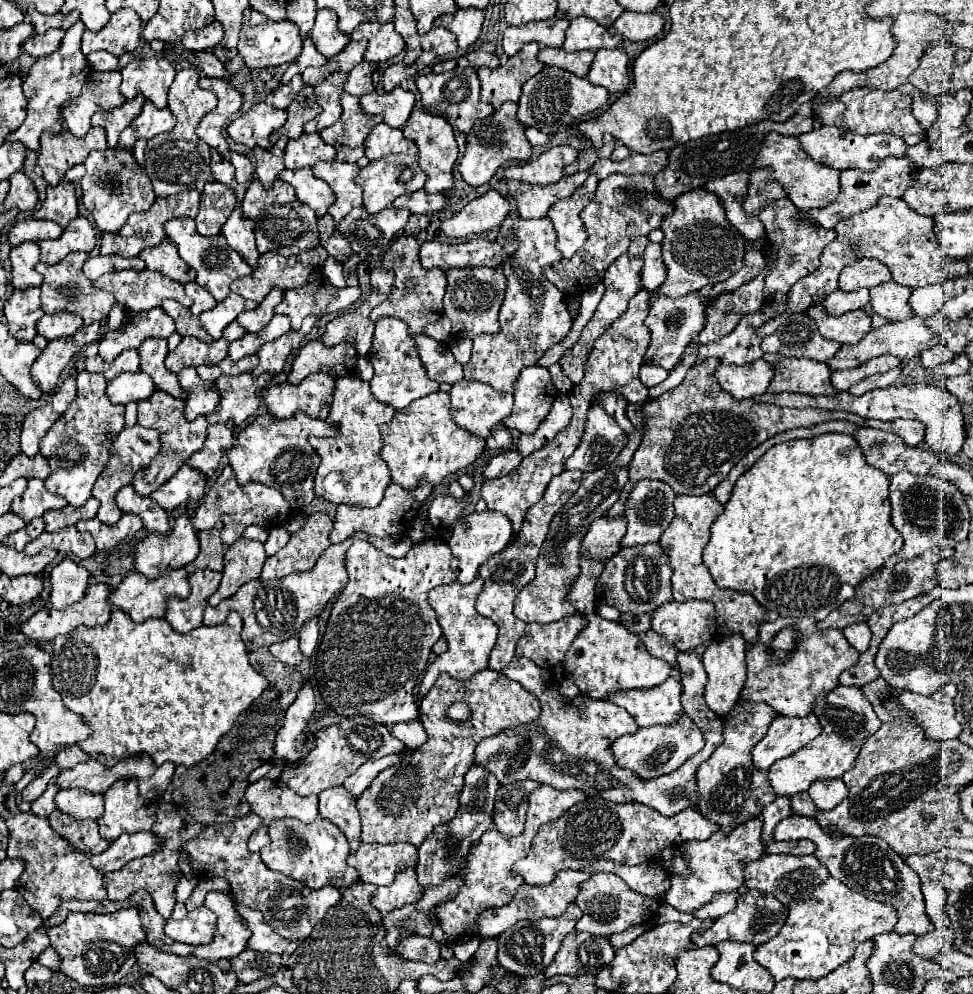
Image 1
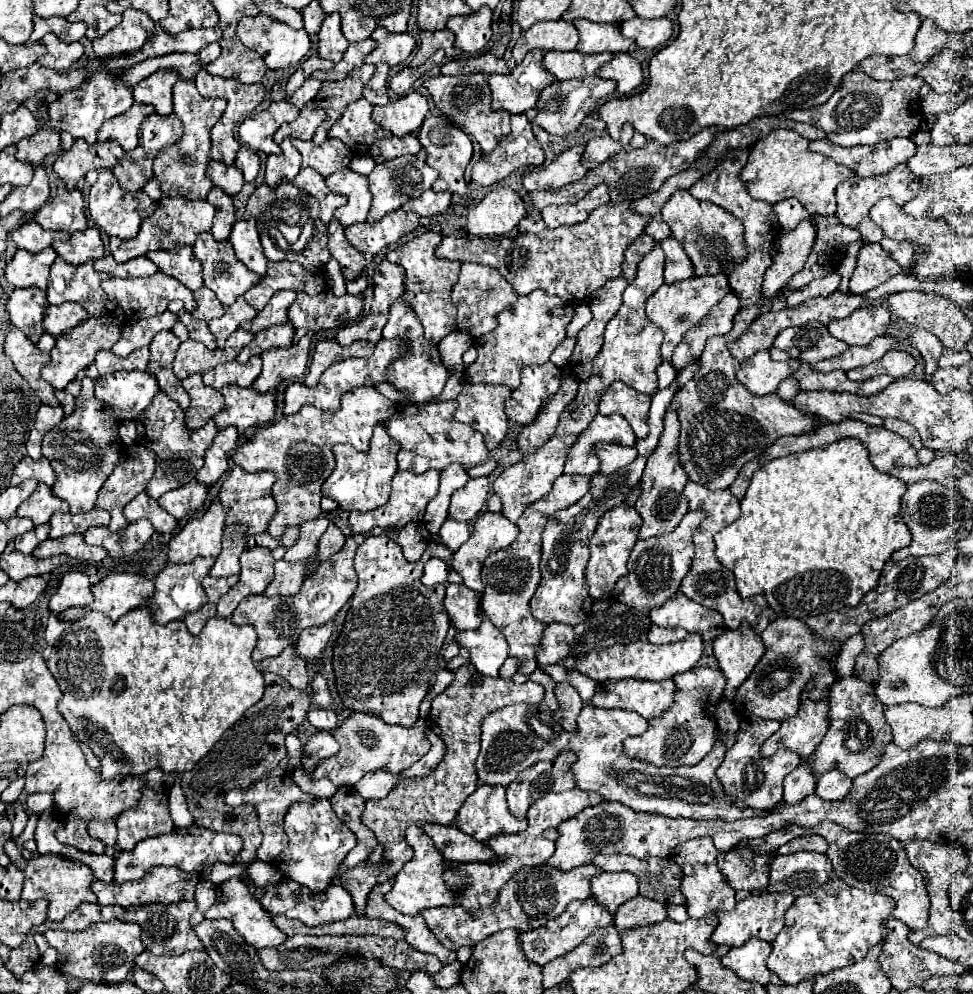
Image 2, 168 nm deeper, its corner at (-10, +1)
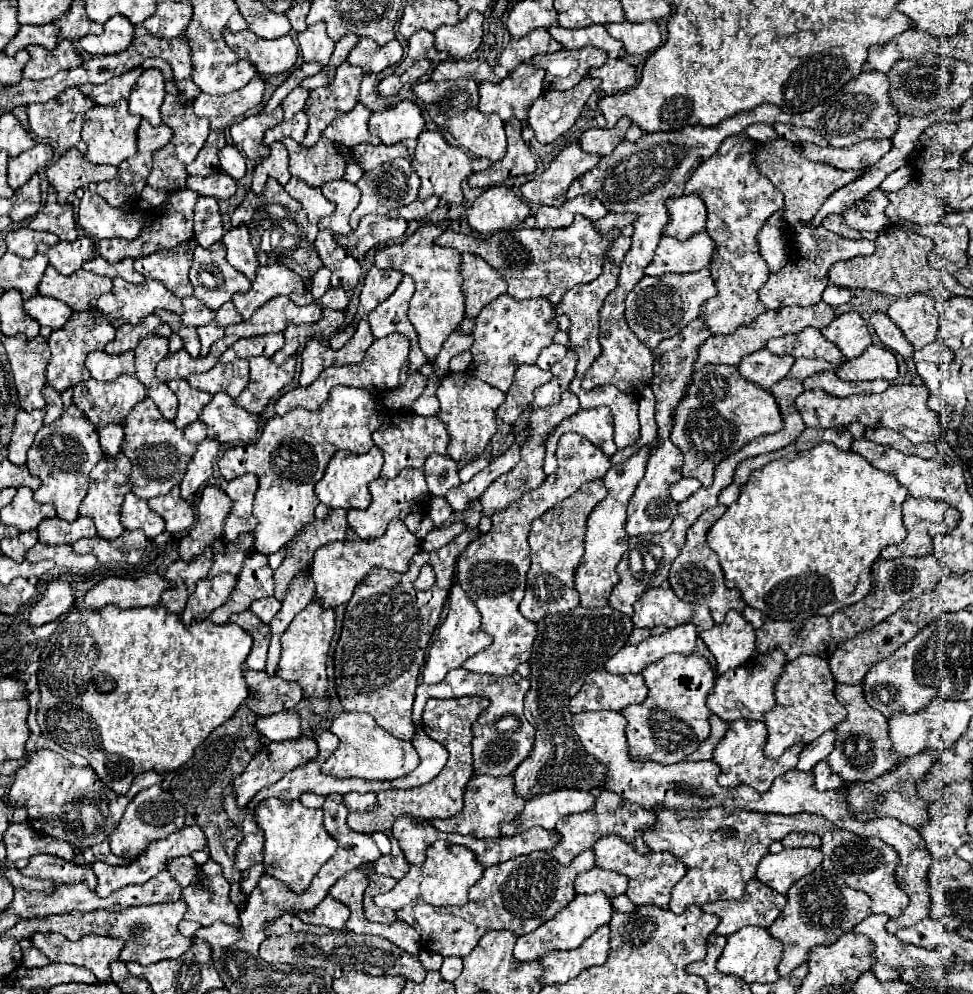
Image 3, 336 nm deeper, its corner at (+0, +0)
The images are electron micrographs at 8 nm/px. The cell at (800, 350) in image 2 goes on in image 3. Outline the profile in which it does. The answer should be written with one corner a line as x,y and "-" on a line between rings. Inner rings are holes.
813,327
803,329
801,333
775,337
773,341
769,341
767,349
773,355
791,355
795,359
815,357
815,359
825,359
829,363
843,363
845,361
845,355
837,349
837,345
827,341
821,335
821,331
817,331

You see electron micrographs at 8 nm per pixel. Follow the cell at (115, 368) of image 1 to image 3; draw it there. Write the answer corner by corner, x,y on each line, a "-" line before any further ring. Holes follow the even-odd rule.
93,351
87,355
85,367
91,377
97,381
111,381
119,375
135,375
133,351
125,351
121,355
107,355
105,351

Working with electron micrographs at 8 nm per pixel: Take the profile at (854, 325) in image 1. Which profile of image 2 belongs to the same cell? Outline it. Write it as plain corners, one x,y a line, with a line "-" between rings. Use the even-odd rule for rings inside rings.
861,306
843,320
829,324
829,334
847,346
867,346
873,338
885,336
889,326
889,310
883,306

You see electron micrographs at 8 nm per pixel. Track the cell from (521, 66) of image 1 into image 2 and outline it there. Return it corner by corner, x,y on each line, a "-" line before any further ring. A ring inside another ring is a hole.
535,50
525,56
511,74
491,74
491,106
495,110
507,110
511,114
523,114
537,108
537,100
543,88
547,88
555,76
543,66
543,52

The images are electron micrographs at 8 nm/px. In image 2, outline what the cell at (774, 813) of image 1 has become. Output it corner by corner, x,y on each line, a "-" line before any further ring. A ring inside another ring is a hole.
803,762
803,764
799,764
799,766
785,778
783,784
785,784
785,796
783,796
783,800
785,800
787,804
797,804
797,802
801,802
805,796
809,796
809,794
815,792
817,780
815,780
815,774
813,774
809,762

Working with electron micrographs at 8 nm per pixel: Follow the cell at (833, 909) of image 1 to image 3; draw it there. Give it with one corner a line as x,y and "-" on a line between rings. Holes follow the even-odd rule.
821,869
795,881
787,893
787,905
781,909
775,923
769,927
769,935
781,941
783,953
777,963
779,975
789,975
793,969
809,961
809,953
819,945
831,945
841,935
855,929
865,917
871,915
871,901
867,893
853,891
841,879
825,875

